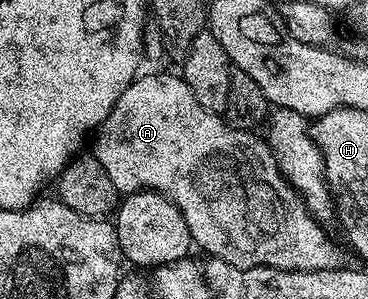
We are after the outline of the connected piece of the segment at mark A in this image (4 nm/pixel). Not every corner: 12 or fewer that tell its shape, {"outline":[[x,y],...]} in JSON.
{"outline":[[137,75],[94,136],[239,268],[341,267],[263,135]]}

